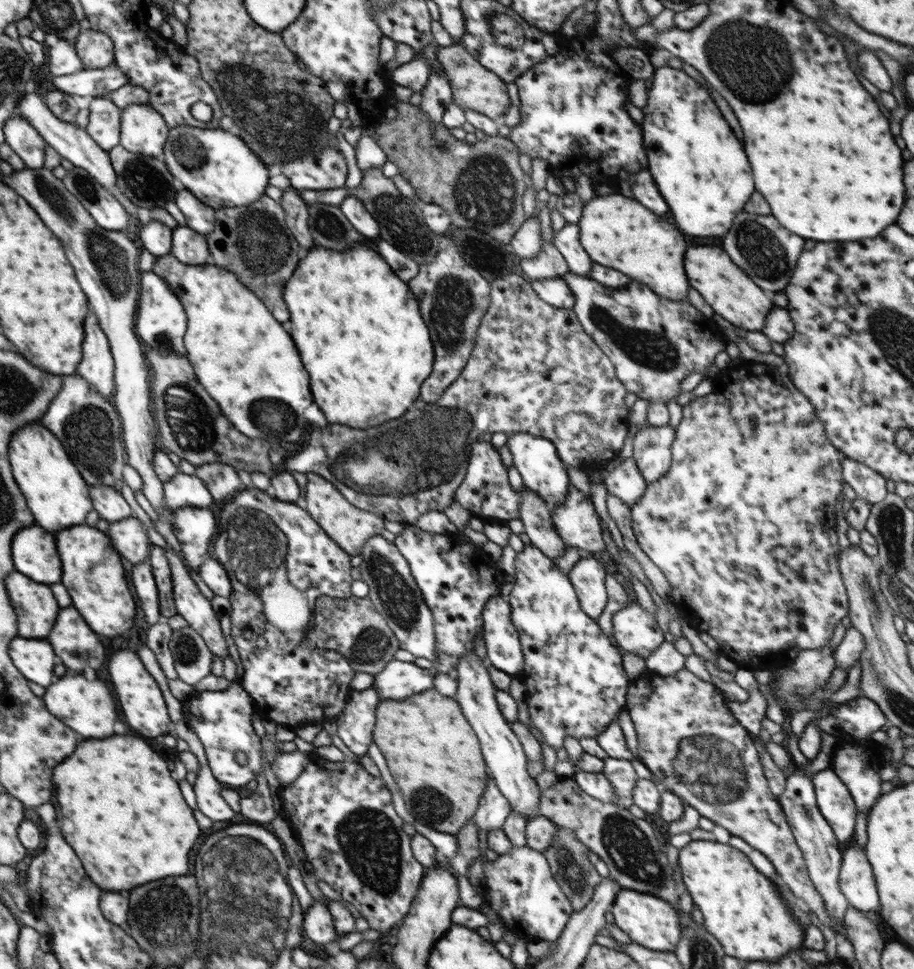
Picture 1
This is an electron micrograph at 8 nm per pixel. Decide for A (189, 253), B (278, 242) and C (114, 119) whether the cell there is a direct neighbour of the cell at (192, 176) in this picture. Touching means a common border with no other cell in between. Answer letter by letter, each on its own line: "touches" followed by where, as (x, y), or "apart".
A: apart
B: touches (240, 205)
C: apart

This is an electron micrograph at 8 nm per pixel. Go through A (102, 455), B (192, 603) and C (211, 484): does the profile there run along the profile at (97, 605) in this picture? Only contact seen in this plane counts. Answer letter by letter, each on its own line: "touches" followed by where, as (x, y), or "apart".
A: apart
B: apart
C: apart

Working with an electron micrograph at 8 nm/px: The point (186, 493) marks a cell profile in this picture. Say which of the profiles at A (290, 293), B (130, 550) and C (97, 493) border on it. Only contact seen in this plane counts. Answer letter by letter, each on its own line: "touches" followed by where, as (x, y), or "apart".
A: apart
B: apart
C: apart

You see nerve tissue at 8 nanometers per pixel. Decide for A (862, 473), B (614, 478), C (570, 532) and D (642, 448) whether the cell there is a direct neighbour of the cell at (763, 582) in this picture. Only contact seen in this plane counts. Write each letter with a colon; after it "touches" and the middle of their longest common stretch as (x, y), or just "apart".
A: touches (841, 468)
B: touches (640, 496)
C: apart
D: touches (670, 460)

